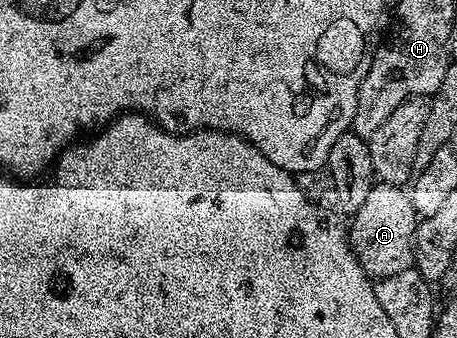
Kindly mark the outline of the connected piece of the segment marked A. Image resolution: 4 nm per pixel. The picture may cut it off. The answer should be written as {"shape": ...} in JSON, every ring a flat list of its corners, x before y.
{"shape":[[375,182,372,190,368,190,368,198,364,198,364,206,353,213,354,220,348,224,348,239,350,249,356,254,360,266,365,270,367,276,374,280,392,278,392,274,400,274,404,270,414,267,414,231,420,217,410,201,410,193,405,187,397,184,383,184]]}

